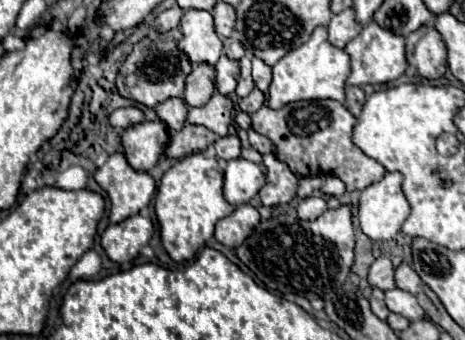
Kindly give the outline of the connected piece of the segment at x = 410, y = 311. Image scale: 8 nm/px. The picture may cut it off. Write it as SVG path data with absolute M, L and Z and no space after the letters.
M394 288L390 292L384 292L384 300L386 300L386 306L390 308L390 312L396 312L396 314L402 314L406 316L408 320L420 320L424 316L424 310L422 306L414 300L414 296L406 290L400 290L400 288Z

